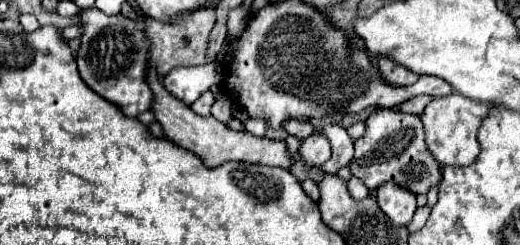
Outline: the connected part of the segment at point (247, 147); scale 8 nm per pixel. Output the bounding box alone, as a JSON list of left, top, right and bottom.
[145,67,293,169]

